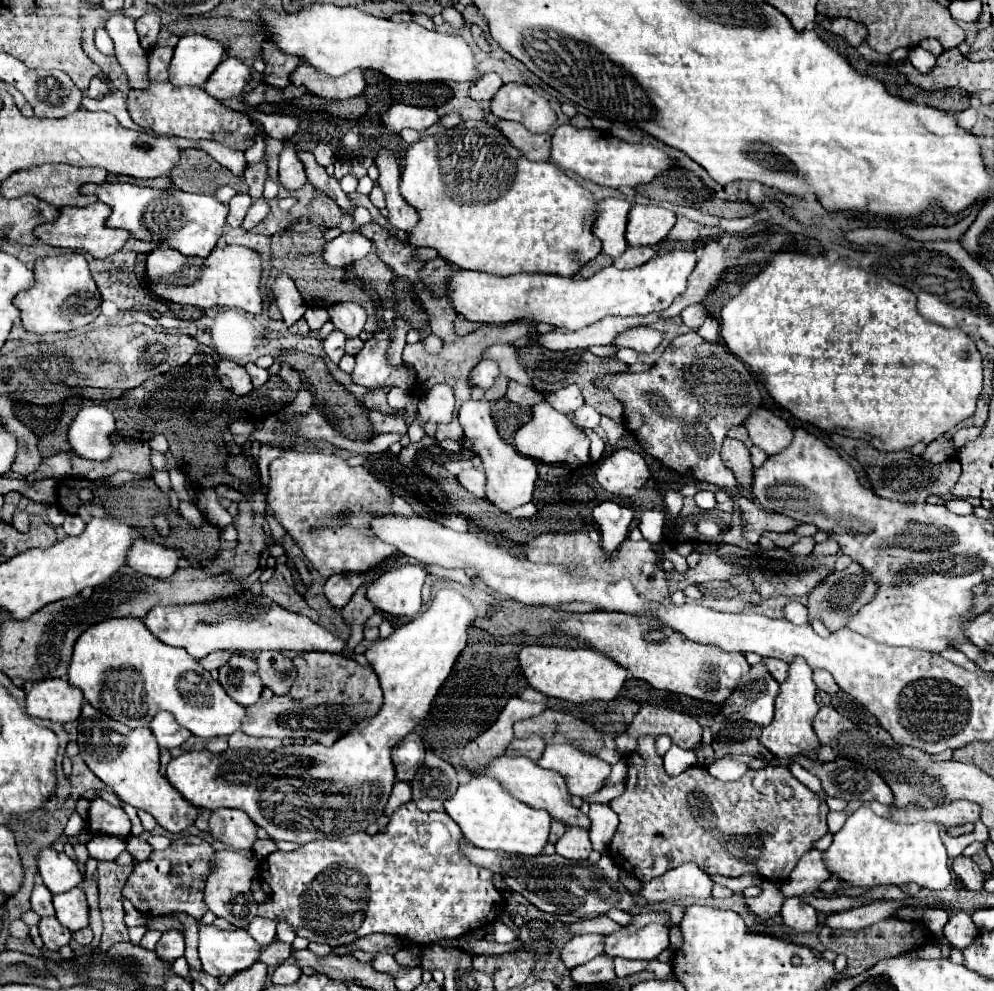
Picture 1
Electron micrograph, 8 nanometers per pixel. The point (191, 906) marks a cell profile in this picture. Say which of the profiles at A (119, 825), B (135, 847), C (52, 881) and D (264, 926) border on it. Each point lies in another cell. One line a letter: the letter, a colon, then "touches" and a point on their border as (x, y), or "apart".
A: apart
B: touches (146, 858)
C: apart
D: apart

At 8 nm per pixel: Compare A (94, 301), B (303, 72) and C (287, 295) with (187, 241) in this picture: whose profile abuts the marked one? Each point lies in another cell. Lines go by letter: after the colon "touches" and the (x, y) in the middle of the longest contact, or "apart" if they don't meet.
A: apart
B: apart
C: apart

